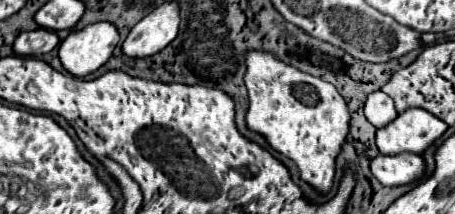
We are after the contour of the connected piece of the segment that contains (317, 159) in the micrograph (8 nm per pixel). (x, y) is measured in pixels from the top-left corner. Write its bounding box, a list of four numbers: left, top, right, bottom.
[245,50,349,192]

